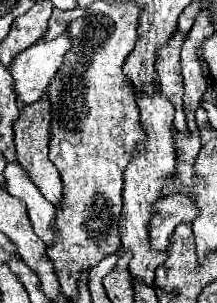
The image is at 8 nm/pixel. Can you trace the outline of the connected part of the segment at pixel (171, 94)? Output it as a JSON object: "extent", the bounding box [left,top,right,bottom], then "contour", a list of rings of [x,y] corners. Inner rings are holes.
{"extent":[155,31,189,135],"contour":[[[175,31],[169,45],[157,53],[155,69],[157,69],[157,77],[159,77],[159,91],[175,107],[173,127],[175,127],[175,131],[187,135],[189,127],[187,127],[187,119],[183,113],[183,77],[181,77],[181,65],[179,65],[179,51],[181,51],[183,41],[185,41],[185,35]]]}

